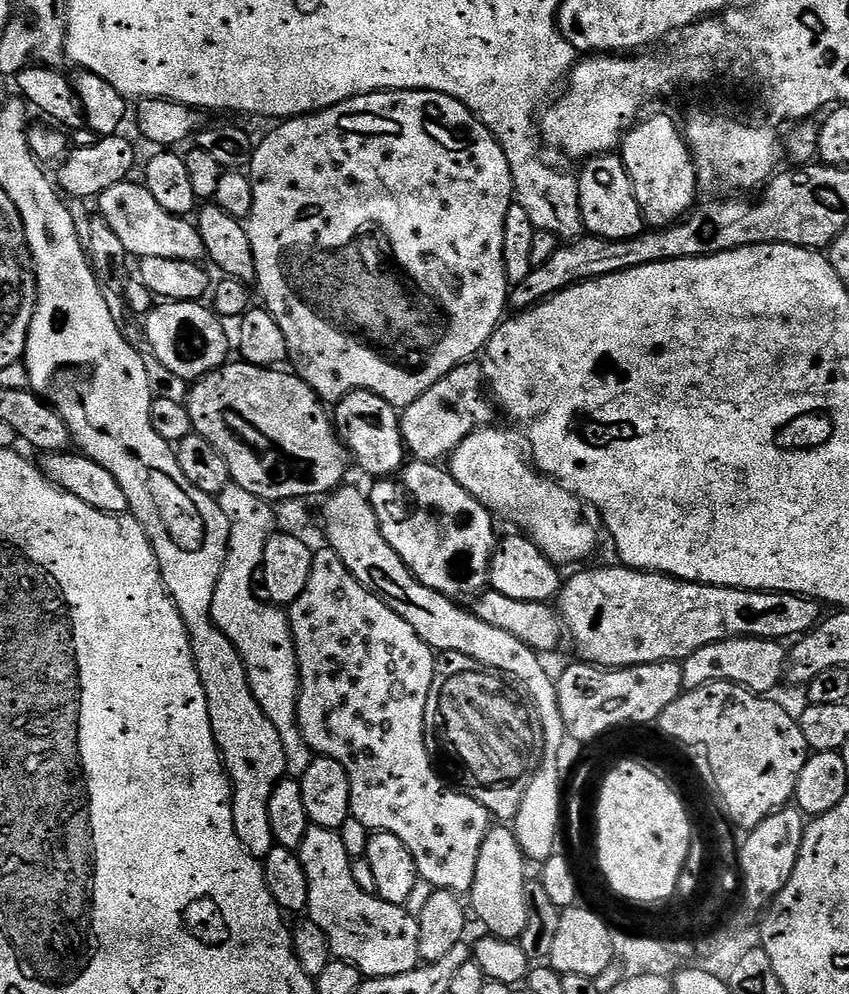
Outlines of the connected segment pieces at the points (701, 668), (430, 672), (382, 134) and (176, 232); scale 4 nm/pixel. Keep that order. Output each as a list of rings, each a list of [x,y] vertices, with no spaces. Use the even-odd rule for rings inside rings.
[[[736,636],[732,640],[714,642],[682,661],[684,686],[687,690],[698,690],[714,682],[730,682],[741,684],[749,692],[768,694],[785,679],[787,662],[788,654],[781,641]]]
[[[327,546],[321,548],[321,552],[316,550],[312,553],[310,578],[306,582],[306,590],[302,590],[302,594],[298,594],[296,601],[287,609],[288,622],[292,625],[292,644],[296,647],[296,661],[300,667],[300,700],[296,704],[300,733],[304,736],[304,741],[311,746],[313,753],[338,761],[342,770],[346,770],[350,778],[351,819],[362,822],[362,826],[366,826],[372,832],[389,832],[394,834],[394,838],[400,839],[414,858],[417,877],[430,882],[433,889],[457,894],[471,893],[478,866],[478,854],[490,827],[490,817],[482,805],[474,802],[474,798],[465,796],[455,787],[447,788],[440,781],[434,757],[424,741],[426,702],[430,698],[430,686],[434,682],[437,653],[429,644],[422,642],[418,634],[414,634],[414,626],[410,626],[410,622],[402,622],[402,618],[398,618],[398,614],[394,614],[394,610],[386,606],[386,602],[382,602],[373,592],[366,590],[366,586],[362,586],[358,578],[354,578],[354,574],[346,570],[342,558],[338,558],[333,548]]]
[[[371,92],[365,96],[355,96],[344,100],[341,104],[323,108],[321,112],[313,112],[307,116],[293,116],[277,123],[275,127],[276,129],[261,144],[259,141],[255,145],[252,153],[250,179],[254,190],[254,206],[246,221],[250,246],[254,250],[254,262],[256,263],[255,283],[260,284],[260,292],[264,295],[263,307],[268,309],[274,322],[278,322],[278,326],[282,326],[282,334],[286,334],[286,346],[291,353],[290,364],[293,364],[291,367],[294,369],[295,375],[305,380],[321,400],[339,402],[343,396],[354,390],[370,390],[374,394],[386,398],[386,402],[390,402],[397,410],[406,409],[415,400],[422,398],[422,394],[426,394],[426,390],[430,390],[430,386],[434,386],[434,382],[438,382],[446,374],[450,374],[450,370],[454,370],[459,364],[469,363],[476,358],[479,352],[481,355],[487,349],[492,335],[496,333],[496,329],[505,319],[504,307],[507,309],[510,304],[510,285],[506,278],[506,266],[504,265],[502,230],[506,226],[506,210],[510,210],[510,206],[514,203],[514,188],[512,192],[514,165],[506,158],[502,146],[494,138],[492,131],[466,105],[441,92]]]
[[[125,182],[118,186],[110,186],[110,190],[102,190],[102,194],[98,197],[99,215],[103,216],[110,230],[118,234],[122,246],[126,246],[129,257],[153,256],[199,261],[205,255],[205,251],[195,223],[191,219],[162,210],[154,194],[150,194],[150,190],[145,188],[143,183],[132,183]]]

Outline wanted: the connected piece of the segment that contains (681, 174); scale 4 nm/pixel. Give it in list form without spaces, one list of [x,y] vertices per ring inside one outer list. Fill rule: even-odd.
[[[668,116],[641,119],[624,133],[618,155],[630,174],[634,198],[649,229],[669,228],[692,211],[696,200],[696,166],[685,133]]]

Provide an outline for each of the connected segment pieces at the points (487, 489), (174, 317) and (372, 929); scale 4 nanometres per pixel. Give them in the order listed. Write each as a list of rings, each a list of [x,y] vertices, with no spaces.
[[[496,427],[477,428],[455,448],[450,457],[454,479],[489,512],[517,524],[553,564],[565,566],[586,559],[595,550],[600,532],[602,536],[601,525],[584,513],[584,501],[533,467],[526,456],[524,461],[515,438]]]
[[[160,302],[143,317],[144,336],[156,355],[156,360],[168,372],[173,372],[180,380],[195,382],[211,372],[216,372],[229,363],[228,332],[225,321],[217,316],[207,303]]]
[[[309,826],[298,855],[306,870],[310,890],[307,915],[326,934],[335,959],[350,962],[364,978],[416,971],[421,963],[419,919],[411,916],[407,907],[391,904],[359,888],[352,873],[353,857],[346,854],[346,846],[342,846],[337,829]]]

